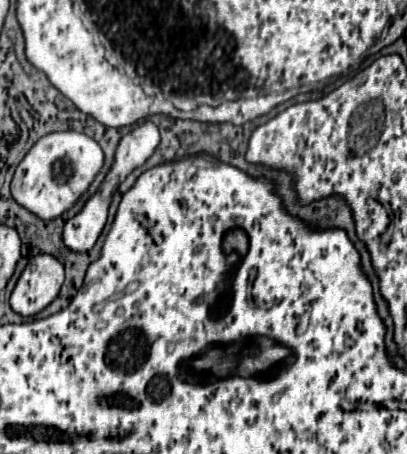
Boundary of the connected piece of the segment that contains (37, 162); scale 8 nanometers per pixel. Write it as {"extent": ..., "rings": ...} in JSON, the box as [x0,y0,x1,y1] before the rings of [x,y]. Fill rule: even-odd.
{"extent":[12,130,104,220],"rings":[[[76,130],[50,132],[42,136],[18,164],[12,178],[12,196],[40,220],[54,220],[86,192],[104,164],[104,152],[90,136]]]}

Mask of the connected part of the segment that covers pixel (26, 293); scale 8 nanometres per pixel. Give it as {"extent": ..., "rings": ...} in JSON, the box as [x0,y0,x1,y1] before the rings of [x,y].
{"extent":[10,254,64,316],"rings":[[[52,254],[32,256],[12,290],[10,296],[12,310],[22,316],[38,314],[58,296],[62,282],[64,266],[56,256]]]}

